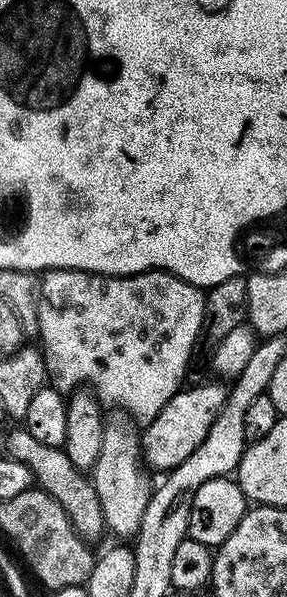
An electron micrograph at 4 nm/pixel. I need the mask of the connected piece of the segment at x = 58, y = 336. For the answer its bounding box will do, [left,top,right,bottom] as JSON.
[37,269,205,427]

